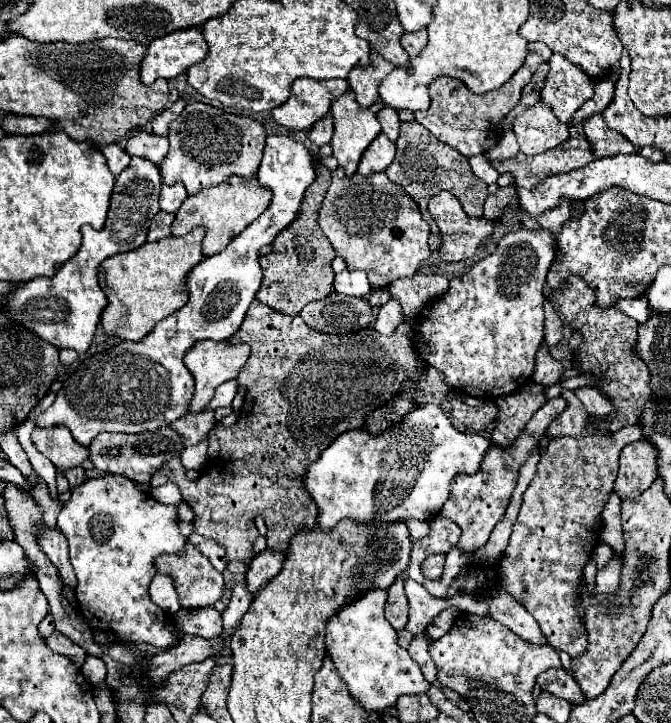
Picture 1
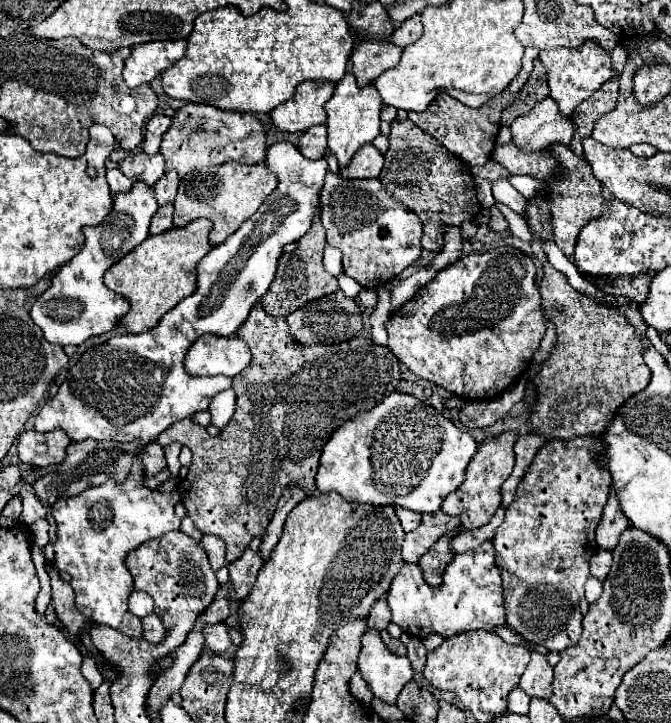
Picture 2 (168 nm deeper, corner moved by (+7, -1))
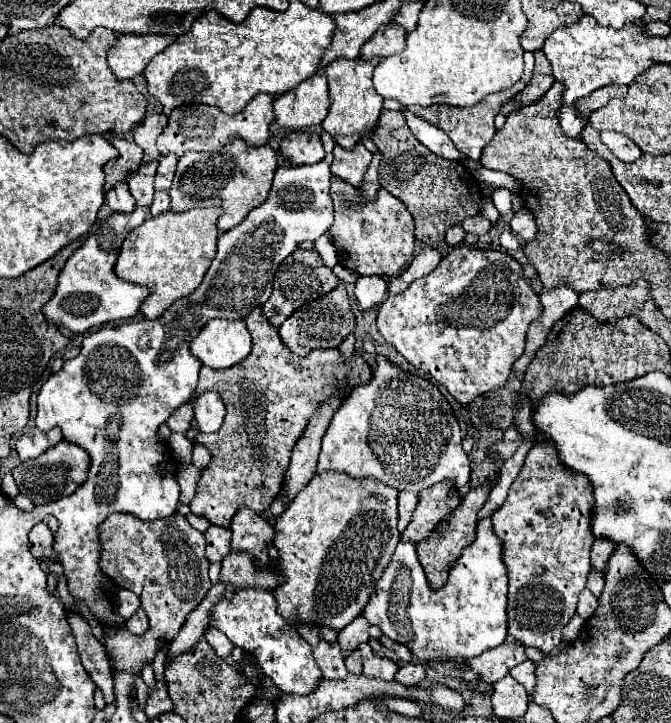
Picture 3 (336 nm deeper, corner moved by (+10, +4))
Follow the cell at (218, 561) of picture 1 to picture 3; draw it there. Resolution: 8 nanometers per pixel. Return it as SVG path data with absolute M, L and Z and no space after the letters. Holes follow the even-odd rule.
M209 526L205 532L207 538L207 560L209 562L221 562L229 554L229 540L231 540L231 530L225 530L221 526Z

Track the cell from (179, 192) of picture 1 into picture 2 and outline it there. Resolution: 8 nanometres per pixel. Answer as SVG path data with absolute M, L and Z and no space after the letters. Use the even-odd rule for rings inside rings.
M166 171L158 179L158 183L154 185L154 193L156 193L158 205L172 203L174 197L176 197L176 191L178 191L178 175L176 175L176 171Z

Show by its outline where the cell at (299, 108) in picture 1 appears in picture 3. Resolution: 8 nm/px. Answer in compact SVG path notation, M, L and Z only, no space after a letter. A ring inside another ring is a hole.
M313 74L303 80L297 88L275 98L275 118L279 126L291 130L303 130L319 126L331 106L327 78L323 74Z

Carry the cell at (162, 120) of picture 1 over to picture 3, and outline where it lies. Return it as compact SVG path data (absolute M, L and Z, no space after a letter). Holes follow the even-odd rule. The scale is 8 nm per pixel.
M151 114L133 130L133 140L145 150L143 162L149 164L149 162L159 158L159 150L155 146L155 140L165 130L165 126L167 126L165 114Z

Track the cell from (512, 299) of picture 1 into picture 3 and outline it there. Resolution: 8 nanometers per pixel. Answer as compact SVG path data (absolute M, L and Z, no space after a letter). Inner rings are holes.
M461 244L453 248L433 272L411 282L405 292L389 296L379 306L377 328L387 344L397 348L417 372L433 376L461 404L469 404L475 396L501 388L507 382L513 362L523 354L527 328L539 316L539 298L523 278L523 268L515 258L507 252L477 250Z

